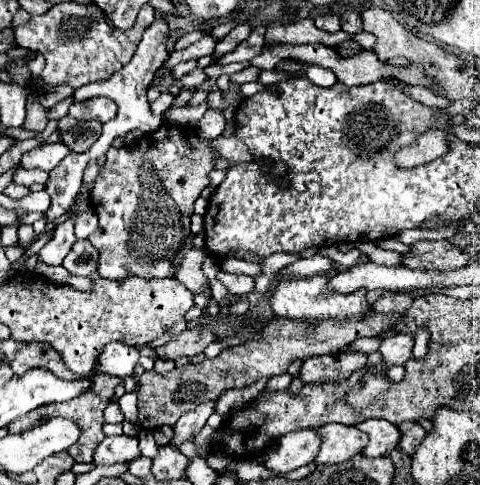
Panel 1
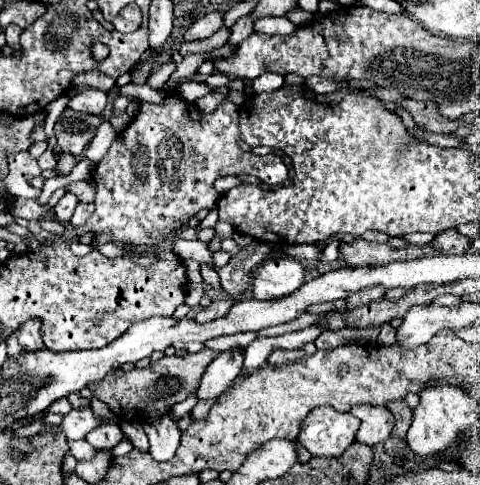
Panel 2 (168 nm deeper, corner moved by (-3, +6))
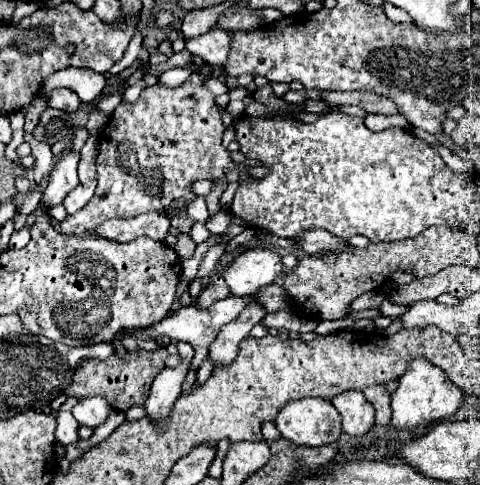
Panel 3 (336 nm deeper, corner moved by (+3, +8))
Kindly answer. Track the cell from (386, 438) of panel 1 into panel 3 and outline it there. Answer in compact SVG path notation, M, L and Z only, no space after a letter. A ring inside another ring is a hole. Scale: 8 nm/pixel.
M358 390L342 392L340 396L334 396L330 404L340 412L342 416L342 430L350 436L360 436L368 432L374 426L374 408Z

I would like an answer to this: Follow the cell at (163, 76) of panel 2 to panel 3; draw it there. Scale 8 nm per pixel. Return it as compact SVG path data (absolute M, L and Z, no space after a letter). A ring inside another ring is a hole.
M182 50L182 52L178 52L178 54L172 54L172 56L168 58L168 66L170 66L170 68L176 68L176 66L192 66L192 68L194 68L188 50Z

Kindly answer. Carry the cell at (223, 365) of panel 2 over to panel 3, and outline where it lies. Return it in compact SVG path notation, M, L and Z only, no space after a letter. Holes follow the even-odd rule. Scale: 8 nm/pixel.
M254 304L252 308L246 308L244 312L240 312L240 316L236 320L232 320L232 324L226 324L216 340L210 344L210 362L214 366L226 366L230 364L236 354L238 354L238 344L244 336L248 336L248 332L252 330L252 326L260 324L260 320L266 316L266 308Z

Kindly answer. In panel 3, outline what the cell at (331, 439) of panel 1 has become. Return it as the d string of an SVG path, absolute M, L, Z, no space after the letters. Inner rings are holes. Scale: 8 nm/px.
M302 398L284 404L276 416L276 428L284 438L302 446L326 446L342 434L336 408L322 398Z

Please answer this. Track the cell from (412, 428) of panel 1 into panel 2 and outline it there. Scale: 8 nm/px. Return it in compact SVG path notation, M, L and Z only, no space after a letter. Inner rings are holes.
M396 400L388 404L388 410L394 414L396 418L396 426L394 426L394 436L404 440L412 422L412 408L404 402L404 400Z

